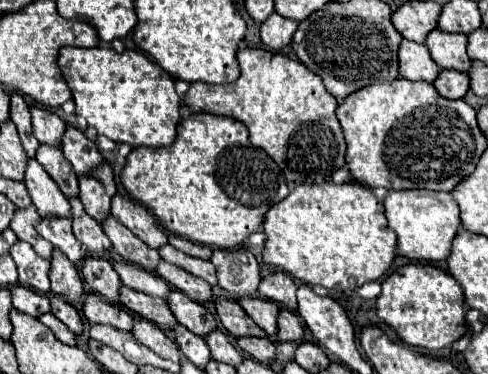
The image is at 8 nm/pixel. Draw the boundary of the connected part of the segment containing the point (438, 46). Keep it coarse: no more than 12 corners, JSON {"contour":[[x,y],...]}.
{"contour":[[431,30],[425,46],[439,68],[467,72],[467,36]]}

